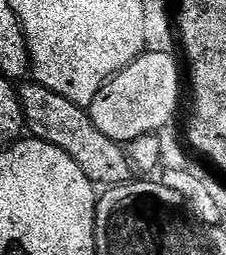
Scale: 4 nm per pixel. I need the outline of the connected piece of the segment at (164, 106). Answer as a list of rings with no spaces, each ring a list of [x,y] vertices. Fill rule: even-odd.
[[[168,50],[143,51],[96,93],[87,116],[103,135],[129,143],[146,133],[160,132],[170,123],[179,103],[179,69],[171,54]]]

